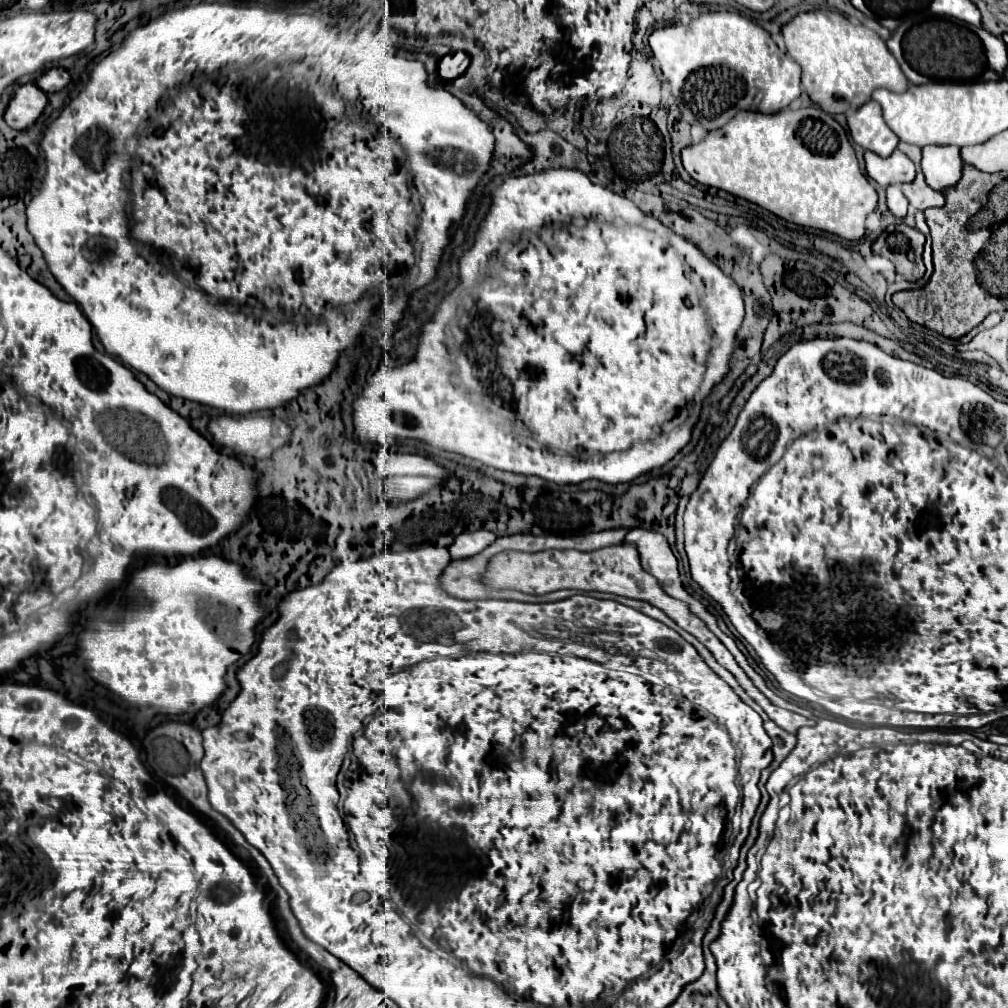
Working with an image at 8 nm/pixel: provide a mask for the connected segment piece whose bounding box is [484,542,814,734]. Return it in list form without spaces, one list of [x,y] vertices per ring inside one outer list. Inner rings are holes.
[[[616,544],[616,546],[606,546],[594,552],[578,552],[578,550],[544,550],[544,552],[536,552],[536,554],[522,554],[518,550],[512,552],[500,552],[496,556],[492,556],[488,560],[486,572],[484,572],[484,584],[492,586],[496,590],[500,588],[512,588],[512,590],[520,590],[526,594],[548,594],[548,592],[556,592],[562,588],[574,588],[574,590],[584,590],[584,592],[610,592],[610,594],[618,594],[618,596],[628,596],[628,598],[638,598],[638,600],[646,600],[654,606],[658,606],[660,610],[664,610],[678,626],[682,626],[686,632],[694,634],[712,654],[714,658],[728,668],[736,680],[740,682],[740,686],[744,686],[744,690],[748,692],[750,698],[754,698],[762,710],[770,716],[770,720],[774,720],[780,728],[796,734],[798,728],[802,726],[812,726],[814,720],[794,714],[790,710],[778,708],[774,706],[754,684],[752,680],[746,676],[746,672],[736,664],[736,660],[732,658],[732,654],[728,654],[728,650],[724,650],[724,646],[720,646],[720,640],[708,630],[708,626],[704,626],[704,622],[700,622],[700,618],[696,618],[696,614],[692,614],[688,610],[688,604],[678,602],[674,598],[668,598],[668,594],[664,594],[664,590],[660,588],[660,584],[656,582],[656,578],[652,578],[652,574],[648,574],[642,566],[640,566],[640,554],[636,550],[634,544]]]

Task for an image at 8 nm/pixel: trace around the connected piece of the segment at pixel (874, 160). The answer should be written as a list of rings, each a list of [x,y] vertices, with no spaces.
[[[896,150],[888,158],[882,158],[874,152],[864,152],[864,160],[866,160],[866,174],[872,180],[876,180],[882,188],[890,184],[902,184],[902,182],[914,180],[914,174],[916,174],[914,164],[900,150]]]

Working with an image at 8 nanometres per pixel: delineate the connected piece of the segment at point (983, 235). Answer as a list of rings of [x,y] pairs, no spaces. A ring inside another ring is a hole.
[[[964,164],[962,178],[956,186],[944,188],[946,204],[942,208],[928,208],[924,210],[926,224],[932,236],[932,260],[934,260],[934,274],[930,276],[928,284],[920,290],[904,290],[892,296],[892,302],[916,324],[922,324],[946,338],[962,338],[972,328],[976,328],[990,312],[1000,308],[1000,300],[990,296],[976,280],[974,258],[988,242],[992,228],[996,226],[992,218],[984,218],[980,206],[980,188],[988,180],[988,174],[976,170],[970,164]]]

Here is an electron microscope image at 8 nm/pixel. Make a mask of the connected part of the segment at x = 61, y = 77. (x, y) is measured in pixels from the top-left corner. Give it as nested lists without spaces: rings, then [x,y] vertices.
[[[50,68],[36,80],[36,86],[40,86],[40,90],[50,94],[62,90],[68,82],[70,82],[70,74],[64,68]]]

